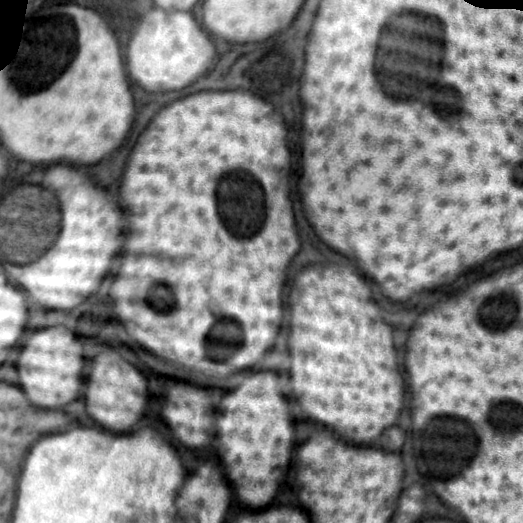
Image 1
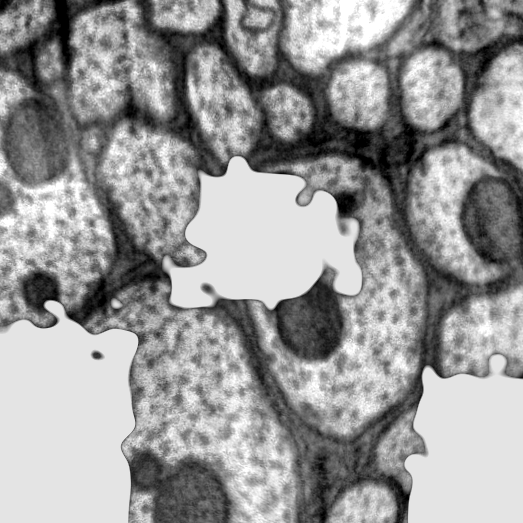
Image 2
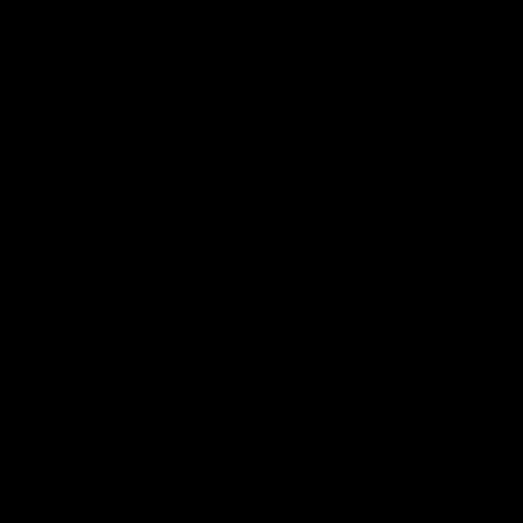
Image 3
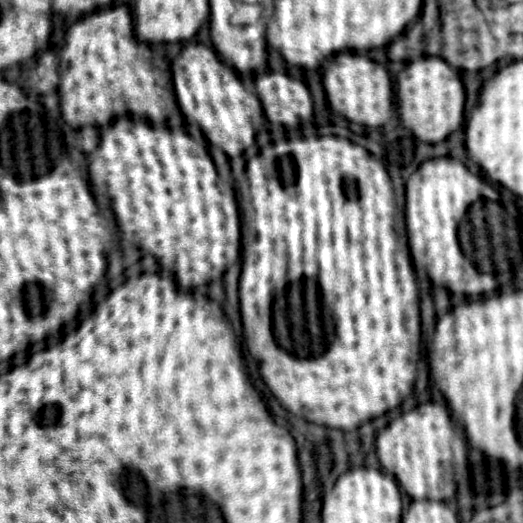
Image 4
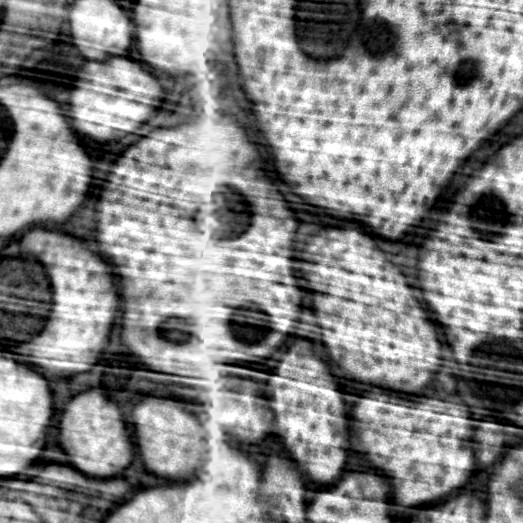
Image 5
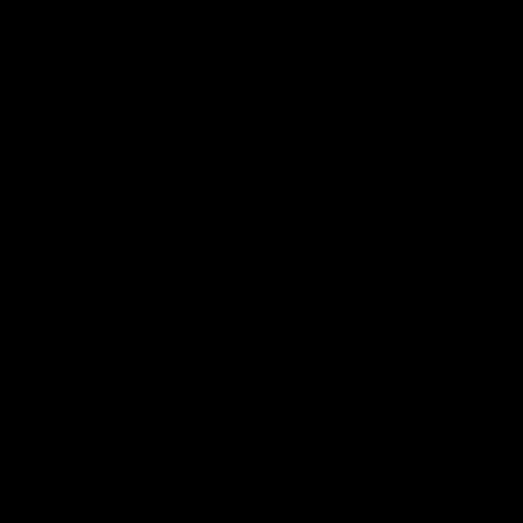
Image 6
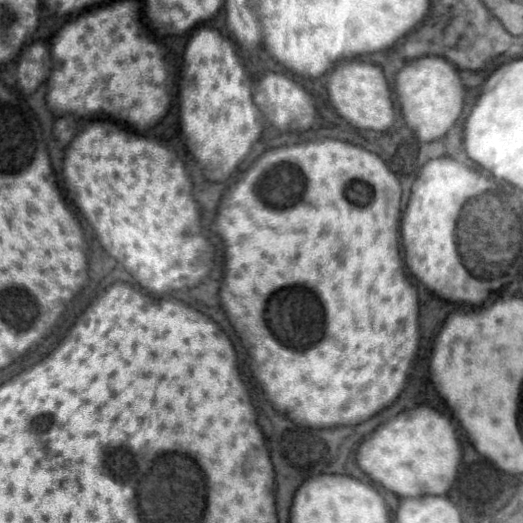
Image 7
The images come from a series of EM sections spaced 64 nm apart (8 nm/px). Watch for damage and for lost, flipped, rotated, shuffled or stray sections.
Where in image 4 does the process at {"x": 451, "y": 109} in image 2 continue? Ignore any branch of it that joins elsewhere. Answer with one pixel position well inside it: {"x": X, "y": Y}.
{"x": 431, "y": 99}

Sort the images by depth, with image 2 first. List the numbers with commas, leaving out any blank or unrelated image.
2, 4, 1, 5, 7

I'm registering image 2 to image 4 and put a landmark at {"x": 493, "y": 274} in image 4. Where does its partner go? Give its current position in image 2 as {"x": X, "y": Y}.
{"x": 500, "y": 262}

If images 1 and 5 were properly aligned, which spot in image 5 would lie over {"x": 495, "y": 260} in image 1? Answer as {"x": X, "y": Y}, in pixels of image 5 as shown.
{"x": 461, "y": 168}

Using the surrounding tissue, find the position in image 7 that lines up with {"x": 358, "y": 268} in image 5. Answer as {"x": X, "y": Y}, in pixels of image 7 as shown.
{"x": 151, "y": 254}

